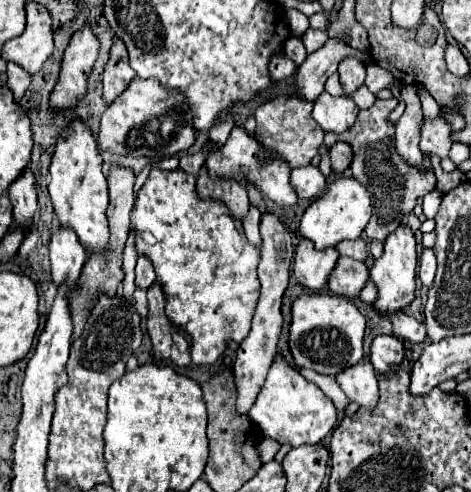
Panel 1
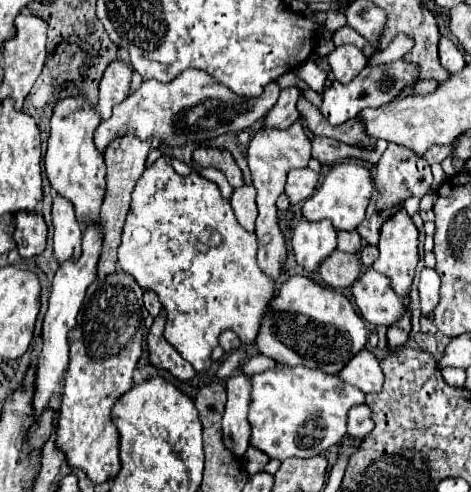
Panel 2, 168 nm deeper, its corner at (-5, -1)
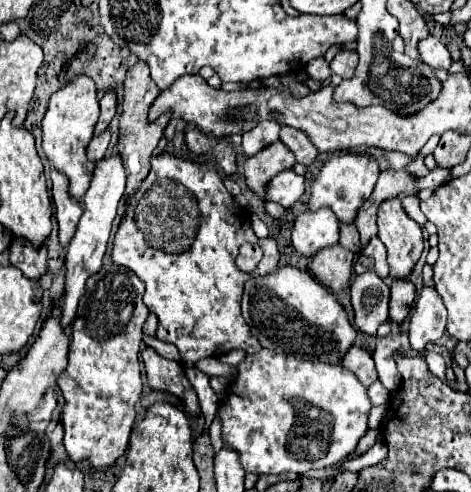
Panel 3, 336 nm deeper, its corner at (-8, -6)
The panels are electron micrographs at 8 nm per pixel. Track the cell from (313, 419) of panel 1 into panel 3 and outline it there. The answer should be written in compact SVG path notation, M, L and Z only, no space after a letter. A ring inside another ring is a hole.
M262 349L256 355L246 355L228 391L228 403L220 409L222 439L240 453L240 463L250 473L304 475L310 469L336 465L356 449L360 435L368 431L366 419L372 403L366 395L366 387L340 365L328 367L326 363L300 361L292 355Z

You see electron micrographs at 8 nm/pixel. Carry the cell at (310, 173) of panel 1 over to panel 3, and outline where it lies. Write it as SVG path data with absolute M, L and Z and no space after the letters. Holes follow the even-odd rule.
M282 171L280 175L276 175L276 179L272 179L272 183L268 183L268 201L276 201L284 207L292 207L296 201L300 201L300 197L304 195L304 177L294 173L294 171Z

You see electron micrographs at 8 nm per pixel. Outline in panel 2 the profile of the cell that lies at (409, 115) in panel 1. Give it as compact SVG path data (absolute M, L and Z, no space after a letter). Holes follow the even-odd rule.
M389 144L377 162L373 184L375 184L375 190L379 192L379 196L375 200L375 212L381 212L381 210L387 210L393 206L401 206L411 196L423 198L431 190L433 174L431 174L429 164L423 158L419 158L413 150L409 150L405 146Z

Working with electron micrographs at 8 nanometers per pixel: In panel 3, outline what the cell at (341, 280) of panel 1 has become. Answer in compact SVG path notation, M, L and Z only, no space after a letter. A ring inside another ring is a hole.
M336 245L326 247L320 255L312 257L310 271L316 275L320 283L324 283L332 291L344 291L350 285L354 267L354 253Z

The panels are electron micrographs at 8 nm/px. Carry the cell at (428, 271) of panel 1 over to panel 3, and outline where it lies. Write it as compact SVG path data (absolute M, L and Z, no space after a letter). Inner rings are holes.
M422 287L416 305L410 315L410 345L420 351L428 343L434 343L442 337L446 327L446 307L434 287Z

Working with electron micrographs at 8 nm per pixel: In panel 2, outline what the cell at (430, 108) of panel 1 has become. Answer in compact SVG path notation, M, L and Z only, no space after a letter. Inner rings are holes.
M421 80L417 86L415 86L415 90L411 90L411 92L405 92L405 94L401 94L399 98L405 98L405 96L409 96L409 94L427 94L427 92L433 92L435 88L437 88L437 80Z

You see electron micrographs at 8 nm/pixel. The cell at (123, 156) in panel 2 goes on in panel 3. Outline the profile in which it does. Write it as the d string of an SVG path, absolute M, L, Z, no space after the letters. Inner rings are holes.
M138 61L124 79L124 101L122 101L124 113L120 115L120 135L118 135L118 143L116 143L118 155L122 159L122 165L124 165L126 177L128 177L124 205L128 205L128 199L134 197L136 191L140 191L140 185L144 183L144 179L150 171L152 151L158 147L158 141L162 139L164 129L168 125L166 119L156 119L156 123L148 123L148 107L158 97L158 93L160 93L160 89L156 87L156 83L152 83L152 79L148 75L148 67L144 65L144 61Z

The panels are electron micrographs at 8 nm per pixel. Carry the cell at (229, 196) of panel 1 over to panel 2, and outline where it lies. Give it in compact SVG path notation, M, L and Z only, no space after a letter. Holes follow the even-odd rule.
M199 146L193 152L193 160L195 164L199 164L201 168L213 166L217 170L221 170L225 174L225 178L229 180L231 186L241 186L243 184L243 176L239 166L235 164L235 160L231 158L231 152L225 148L217 148L217 146Z

